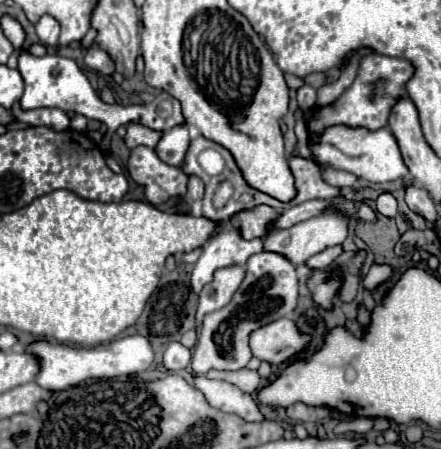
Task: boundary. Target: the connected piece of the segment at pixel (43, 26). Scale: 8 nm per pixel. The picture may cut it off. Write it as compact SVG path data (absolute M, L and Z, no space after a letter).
M43 15L37 25L35 25L35 31L41 39L43 45L57 45L57 39L59 39L59 23L51 17L51 15Z

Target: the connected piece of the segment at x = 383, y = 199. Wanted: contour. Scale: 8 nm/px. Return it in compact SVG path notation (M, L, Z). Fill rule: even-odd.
M383 193L379 195L379 199L375 201L375 211L379 215L385 215L385 217L395 217L397 215L397 201L391 193Z

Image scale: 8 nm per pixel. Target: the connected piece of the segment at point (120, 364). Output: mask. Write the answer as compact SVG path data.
M129 335L123 339L115 339L111 343L95 347L95 349L75 349L75 347L61 345L61 343L37 341L27 351L31 351L33 355L37 355L41 359L41 373L37 375L37 383L49 391L63 391L73 385L79 385L85 379L125 377L125 375L149 369L155 361L151 343L143 335Z

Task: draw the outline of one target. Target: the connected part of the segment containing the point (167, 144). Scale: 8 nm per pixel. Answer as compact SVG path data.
M175 125L173 129L169 129L159 145L155 147L157 155L161 161L165 161L167 165L181 165L183 163L183 155L189 147L189 133L187 133L187 125Z

